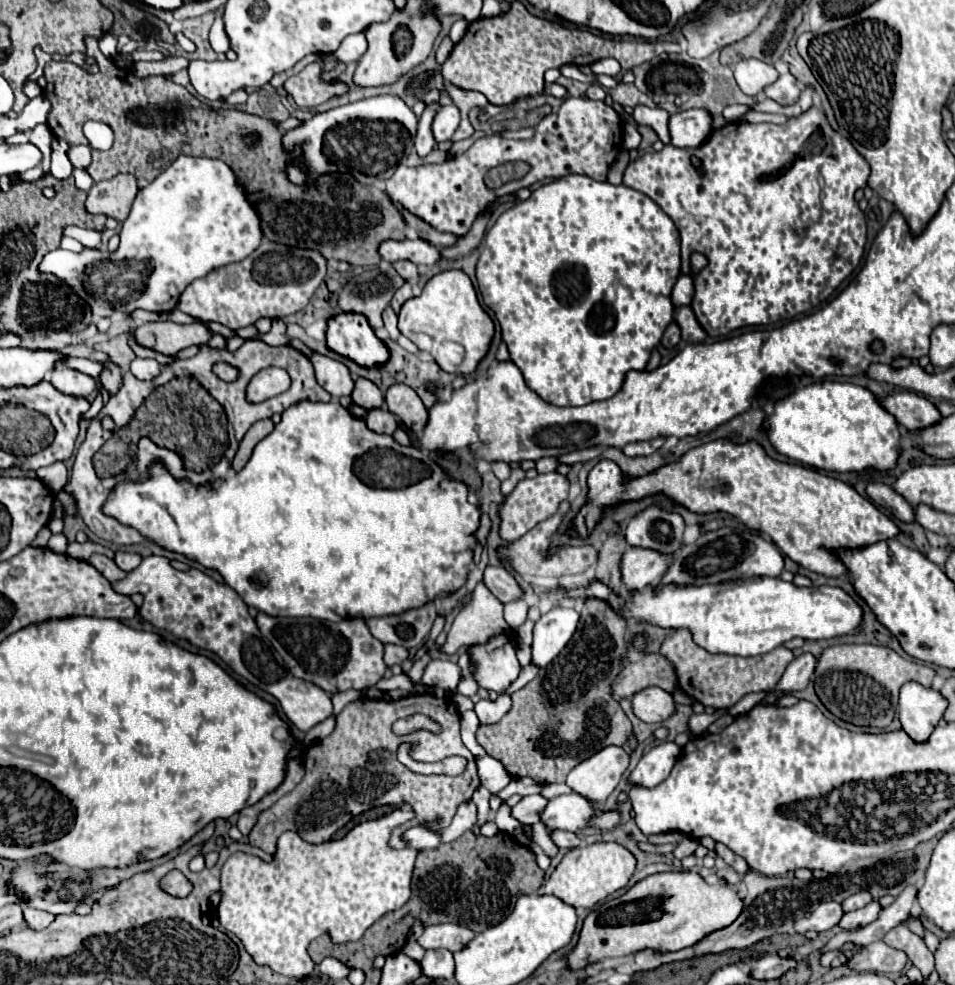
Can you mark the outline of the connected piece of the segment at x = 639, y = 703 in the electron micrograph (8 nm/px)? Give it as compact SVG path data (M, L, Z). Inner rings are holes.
M647 687L639 691L633 699L633 711L635 715L645 723L661 723L675 715L675 701L671 693L659 689L659 687Z

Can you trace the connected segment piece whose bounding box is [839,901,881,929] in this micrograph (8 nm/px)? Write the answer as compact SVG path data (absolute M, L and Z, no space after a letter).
M873 901L873 903L865 905L865 907L857 909L857 911L845 913L845 915L841 917L841 921L839 921L839 927L841 927L841 929L859 929L859 927L865 927L865 925L873 923L873 921L879 917L879 911L881 911L879 903Z

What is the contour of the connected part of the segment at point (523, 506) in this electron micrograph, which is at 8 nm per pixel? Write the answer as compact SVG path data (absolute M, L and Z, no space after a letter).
M545 473L537 475L535 479L523 479L511 495L507 495L507 501L501 507L501 537L509 541L517 541L521 535L531 531L537 523L553 517L557 513L557 507L567 499L569 495L569 481L565 475L559 473Z

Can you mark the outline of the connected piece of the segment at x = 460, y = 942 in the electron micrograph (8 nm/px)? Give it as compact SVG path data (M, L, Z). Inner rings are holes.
M443 923L443 925L425 927L425 931L417 939L417 943L423 949L441 949L441 947L445 947L445 949L455 953L455 951L463 949L473 937L475 937L475 933L467 927L453 925L453 923Z

